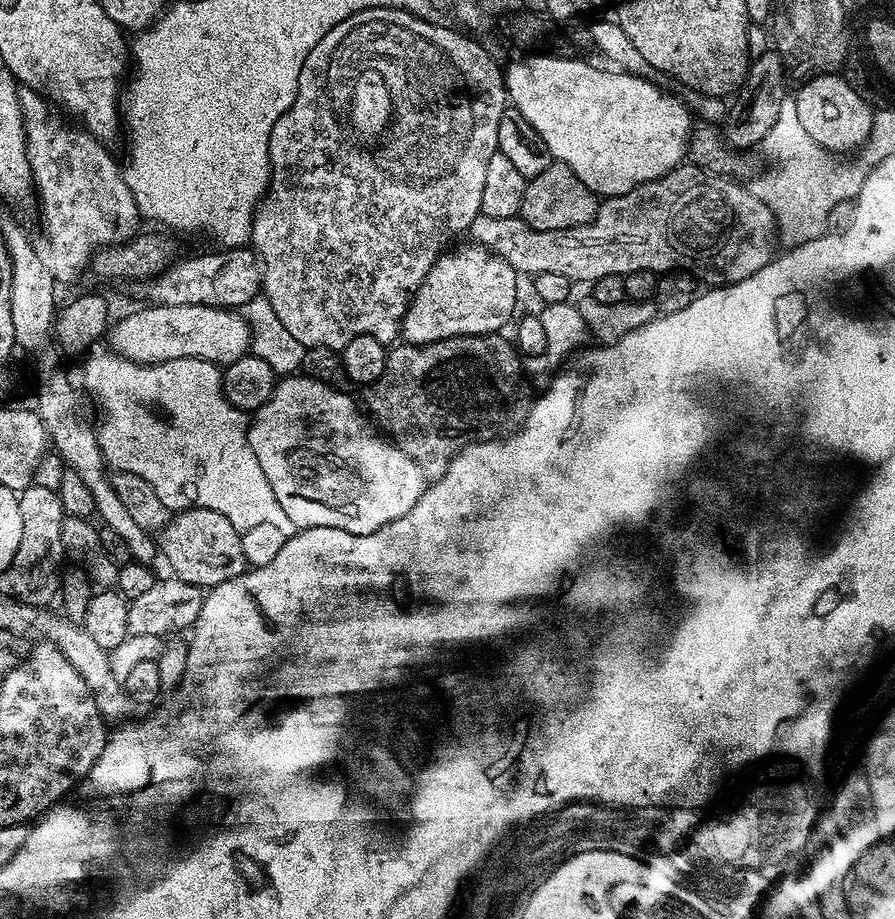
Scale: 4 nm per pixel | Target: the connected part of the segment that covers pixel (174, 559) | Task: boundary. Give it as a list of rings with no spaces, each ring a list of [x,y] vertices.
[[[187,508],[169,515],[168,524],[158,533],[158,552],[168,559],[173,577],[207,590],[242,575],[249,567],[242,554],[240,533],[217,510]]]

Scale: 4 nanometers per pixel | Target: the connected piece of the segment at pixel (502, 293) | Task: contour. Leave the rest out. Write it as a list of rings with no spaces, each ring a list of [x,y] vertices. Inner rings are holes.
[[[468,242],[465,248],[455,248],[438,257],[408,303],[402,321],[402,336],[407,343],[429,344],[451,336],[490,336],[499,333],[508,319],[513,319],[516,269],[475,242]]]

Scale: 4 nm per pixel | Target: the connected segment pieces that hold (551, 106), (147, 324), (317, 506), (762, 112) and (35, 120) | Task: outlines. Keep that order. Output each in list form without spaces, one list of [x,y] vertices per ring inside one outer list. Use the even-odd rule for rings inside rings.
[[[528,54],[525,60],[516,60],[513,62],[509,68],[506,68],[506,87],[508,89],[508,98],[511,104],[511,107],[517,108],[518,111],[522,114],[522,118],[526,118],[526,122],[530,122],[530,126],[534,126],[534,130],[540,137],[542,138],[542,142],[548,148],[548,155],[551,157],[553,161],[559,162],[561,164],[565,164],[566,166],[570,166],[570,170],[574,170],[574,174],[584,185],[586,185],[589,190],[595,192],[597,197],[600,198],[607,198],[609,196],[621,196],[622,194],[626,194],[630,190],[634,190],[638,187],[639,184],[645,184],[650,180],[657,180],[658,177],[664,176],[670,169],[677,167],[685,159],[687,150],[688,150],[688,138],[689,135],[694,127],[694,116],[692,112],[689,111],[689,108],[685,104],[683,99],[678,98],[675,100],[672,96],[667,96],[666,93],[663,92],[662,89],[659,88],[656,84],[651,84],[653,81],[651,79],[645,78],[639,75],[632,75],[629,72],[621,71],[621,70],[610,70],[612,72],[607,72],[604,68],[595,68],[592,64],[587,64],[584,60],[568,60],[572,58],[565,58],[563,55],[560,54]]]
[[[153,304],[143,307],[129,316],[122,317],[116,325],[113,323],[107,333],[107,343],[119,356],[125,356],[140,364],[160,364],[164,360],[172,359],[205,360],[207,356],[224,356],[224,366],[235,362],[232,359],[232,352],[236,352],[236,344],[232,344],[232,348],[224,344],[224,352],[220,352],[220,344],[216,344],[216,320],[224,320],[224,328],[236,328],[236,324],[228,320],[228,316],[216,316],[216,311],[208,312],[210,306],[205,304],[198,306]]]
[[[307,374],[285,375],[277,383],[276,388],[270,394],[270,398],[251,417],[248,425],[250,449],[254,450],[254,455],[258,458],[258,463],[262,466],[262,471],[266,474],[266,479],[270,482],[270,487],[274,490],[279,505],[282,506],[283,511],[297,530],[313,528],[314,526],[334,526],[338,530],[346,530],[350,534],[358,534],[359,536],[372,534],[374,530],[382,527],[386,522],[392,522],[394,518],[404,514],[410,506],[414,506],[414,502],[424,493],[426,481],[422,470],[418,470],[418,462],[414,462],[414,458],[410,458],[410,454],[403,452],[387,436],[381,434],[377,425],[362,411],[361,405],[359,403],[356,405],[348,395],[347,391],[331,388],[329,384],[324,384]]]
[[[769,50],[761,52],[751,61],[746,77],[746,86],[739,89],[740,97],[727,109],[726,123],[722,132],[726,143],[733,150],[748,150],[754,144],[763,145],[766,134],[770,134],[770,126],[778,120],[778,110],[782,110],[782,102],[786,98],[784,92],[784,57],[779,51]]]
[[[21,87],[18,91],[18,102],[24,119],[34,192],[38,200],[40,196],[40,216],[44,219],[44,240],[37,239],[34,245],[38,257],[45,260],[52,273],[68,278],[71,272],[78,271],[80,267],[83,269],[100,248],[126,243],[136,236],[142,217],[121,165],[116,165],[115,158],[108,153],[109,145],[105,141],[90,135],[83,126],[69,122],[45,97],[32,88]]]

